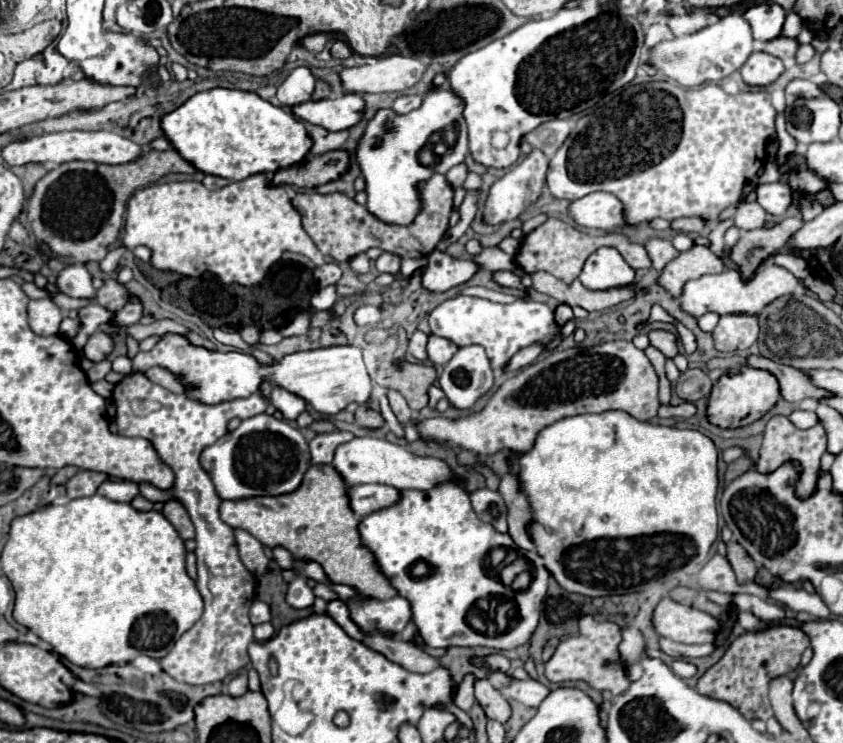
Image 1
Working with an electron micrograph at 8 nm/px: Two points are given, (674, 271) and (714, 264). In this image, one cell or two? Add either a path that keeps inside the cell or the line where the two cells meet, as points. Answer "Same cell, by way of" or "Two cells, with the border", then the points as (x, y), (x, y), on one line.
Same cell, by way of (694, 266)

